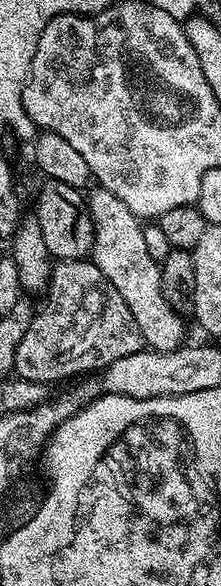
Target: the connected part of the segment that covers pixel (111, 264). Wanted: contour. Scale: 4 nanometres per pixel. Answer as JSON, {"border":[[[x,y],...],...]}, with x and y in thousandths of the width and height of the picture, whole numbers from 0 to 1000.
{"border":[[[448,316],[421,317],[394,328],[389,338],[398,341],[398,362],[425,384],[412,447],[430,449],[434,461],[552,507],[575,536],[606,541],[624,558],[638,561],[638,572],[652,577],[656,587],[683,597],[765,601],[810,596],[837,584],[833,548],[842,544],[828,536],[801,536],[769,517],[751,514],[751,507],[738,505],[733,493],[724,491],[729,451],[706,449],[697,439],[679,439],[679,432],[661,432],[656,382],[620,367],[588,363],[588,357],[570,357],[570,350],[552,343],[534,343],[534,336],[516,336],[516,329],[498,329],[471,319]]]}

